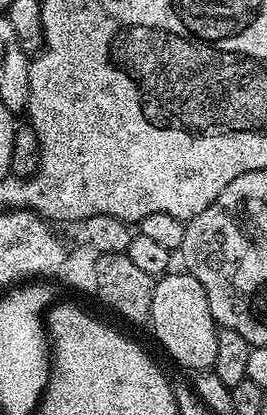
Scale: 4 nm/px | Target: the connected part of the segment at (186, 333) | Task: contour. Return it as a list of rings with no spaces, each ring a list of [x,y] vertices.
[[[167,272],[154,282],[149,328],[154,328],[154,337],[166,348],[167,355],[179,361],[184,368],[189,371],[211,368],[216,359],[216,335],[220,326],[208,307],[204,287],[200,287],[191,273],[174,272]]]

